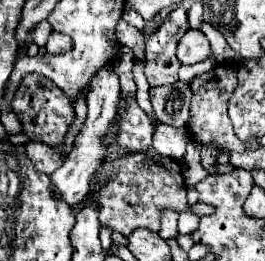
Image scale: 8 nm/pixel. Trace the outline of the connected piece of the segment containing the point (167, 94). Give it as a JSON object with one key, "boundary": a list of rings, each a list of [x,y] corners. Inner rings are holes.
{"boundary":[[[177,82],[171,86],[157,86],[149,90],[149,96],[159,122],[173,124],[177,128],[187,124],[191,104],[191,90],[187,84]]]}

